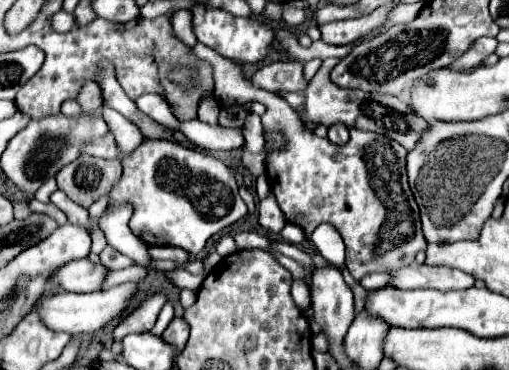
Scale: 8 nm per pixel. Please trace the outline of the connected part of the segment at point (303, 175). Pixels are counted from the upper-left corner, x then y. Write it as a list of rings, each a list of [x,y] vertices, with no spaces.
[[[203,43],[193,47],[193,55],[213,67],[213,93],[217,99],[228,104],[259,101],[267,107],[267,113],[261,115],[263,131],[277,131],[285,137],[281,149],[269,149],[267,153],[267,177],[285,219],[305,231],[306,240],[314,251],[317,250],[309,239],[311,231],[321,223],[329,223],[345,241],[345,261],[355,281],[361,281],[369,273],[399,269],[415,261],[415,255],[427,247],[427,241],[421,231],[419,207],[407,183],[405,147],[361,129],[349,129],[351,137],[345,145],[319,139],[311,129],[299,123],[295,109],[281,101],[281,97],[249,85],[241,65],[235,61],[213,53],[213,49]]]

